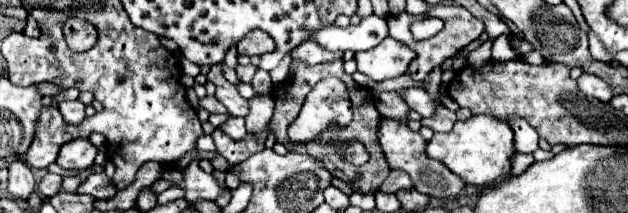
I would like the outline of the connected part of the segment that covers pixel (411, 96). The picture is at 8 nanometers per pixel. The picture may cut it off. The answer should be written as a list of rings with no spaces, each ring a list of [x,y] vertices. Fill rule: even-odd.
[[[410,87],[410,89],[400,91],[400,97],[404,97],[404,101],[408,103],[408,107],[410,107],[410,109],[414,109],[414,111],[418,111],[422,117],[432,115],[432,111],[436,109],[436,105],[432,103],[430,95],[428,95],[424,89]]]

